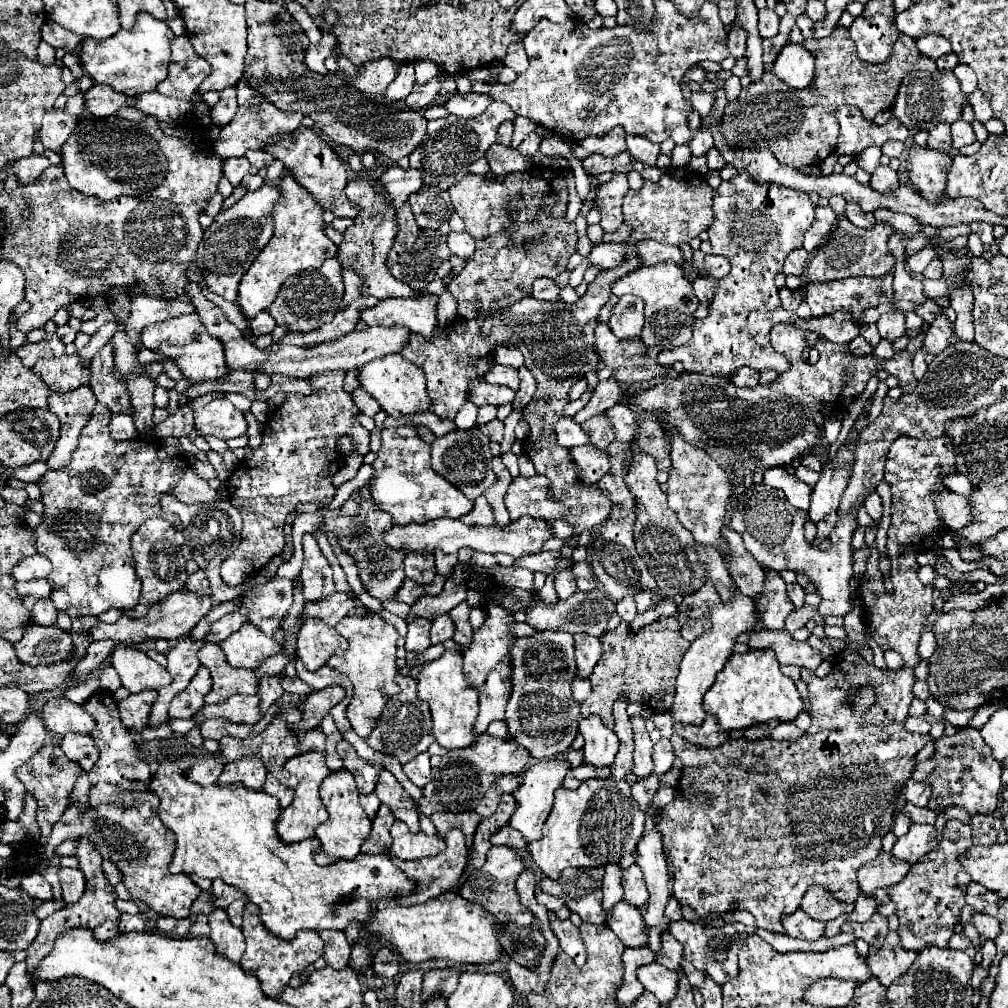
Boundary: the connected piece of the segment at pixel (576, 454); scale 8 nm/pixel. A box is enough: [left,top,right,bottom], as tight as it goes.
[570,445,610,483]

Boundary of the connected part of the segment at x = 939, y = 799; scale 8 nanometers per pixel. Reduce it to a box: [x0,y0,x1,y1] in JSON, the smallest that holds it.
[926,729,1002,815]

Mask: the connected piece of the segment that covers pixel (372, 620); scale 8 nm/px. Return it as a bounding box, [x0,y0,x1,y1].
[328,615,400,739]

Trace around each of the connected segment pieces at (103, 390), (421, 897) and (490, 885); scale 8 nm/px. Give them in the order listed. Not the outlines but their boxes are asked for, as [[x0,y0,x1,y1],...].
[[90,343,132,413],[390,829,468,905],[460,847,534,927]]

